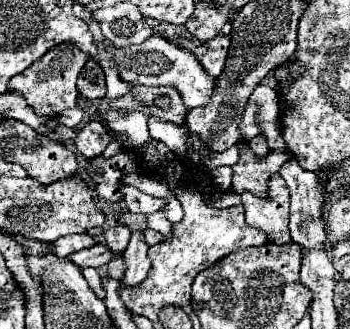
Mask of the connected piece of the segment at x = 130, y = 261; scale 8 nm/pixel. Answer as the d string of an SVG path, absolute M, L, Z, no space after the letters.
M135 230L131 232L131 240L129 240L129 246L123 254L123 260L127 264L127 272L121 280L123 286L137 286L141 284L145 278L147 278L147 272L149 272L149 256L147 256L147 242L145 242L145 236L141 230Z

